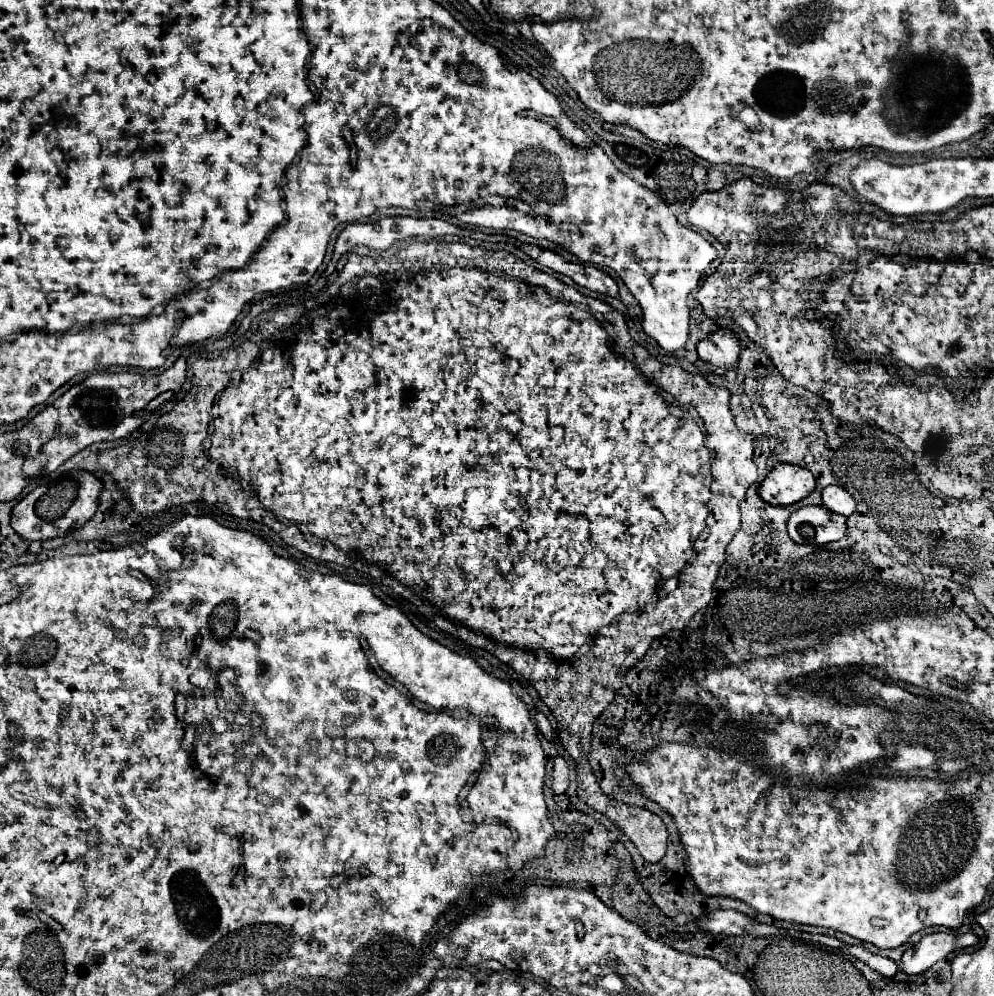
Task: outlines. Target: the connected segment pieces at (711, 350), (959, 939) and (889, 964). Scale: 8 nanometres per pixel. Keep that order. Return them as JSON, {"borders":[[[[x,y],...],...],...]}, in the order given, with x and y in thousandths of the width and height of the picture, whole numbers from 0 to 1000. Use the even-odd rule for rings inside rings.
{"borders":[[[[732,330],[720,332],[702,344],[702,358],[714,366],[736,370],[744,360],[744,342]]],[[[960,935],[952,937],[936,937],[930,939],[920,951],[911,953],[905,965],[905,973],[913,979],[924,979],[936,973],[942,965],[950,963],[954,957],[978,951],[984,947],[984,941],[980,937],[970,937],[964,939]]],[[[855,951],[855,957],[857,957],[857,955],[861,955],[861,957],[865,955],[863,963],[869,963],[869,967],[871,967],[873,971],[877,971],[879,975],[883,975],[883,977],[887,977],[887,979],[891,979],[891,981],[897,981],[897,979],[903,975],[903,969],[901,969],[897,963],[893,963],[893,961],[875,957],[873,953],[867,953],[867,951]]]]}

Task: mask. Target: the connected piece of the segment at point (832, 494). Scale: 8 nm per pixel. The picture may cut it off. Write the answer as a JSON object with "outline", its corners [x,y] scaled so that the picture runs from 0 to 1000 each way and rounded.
{"outline":[[[833,487],[827,493],[827,507],[833,509],[839,515],[845,515],[849,519],[857,517],[861,513],[861,503],[857,501],[855,495],[851,495],[847,489],[843,487]]]}

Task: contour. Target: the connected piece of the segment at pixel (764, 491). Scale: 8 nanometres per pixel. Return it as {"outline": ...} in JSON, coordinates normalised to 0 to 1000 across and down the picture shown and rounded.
{"outline":[[[783,465],[767,483],[763,495],[775,507],[797,507],[813,499],[819,491],[821,481],[815,473],[793,465]]]}

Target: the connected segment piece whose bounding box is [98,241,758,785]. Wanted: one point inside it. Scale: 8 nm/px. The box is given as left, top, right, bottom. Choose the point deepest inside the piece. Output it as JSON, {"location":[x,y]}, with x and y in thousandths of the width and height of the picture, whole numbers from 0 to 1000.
{"location":[502,431]}

